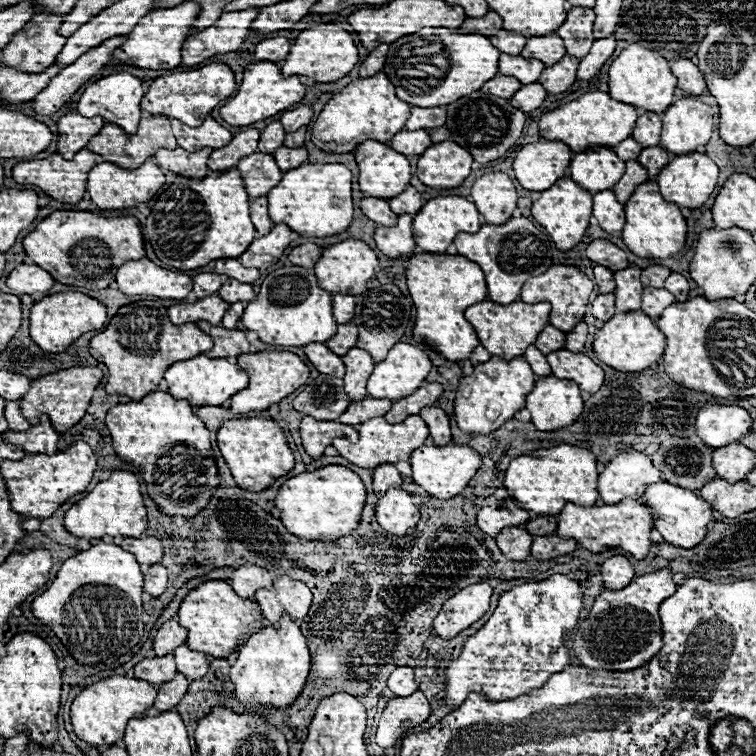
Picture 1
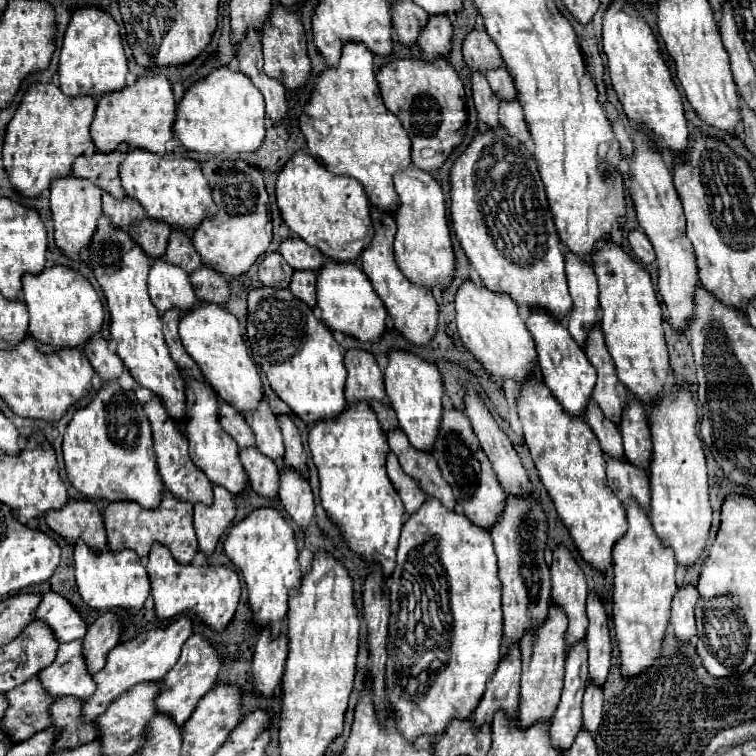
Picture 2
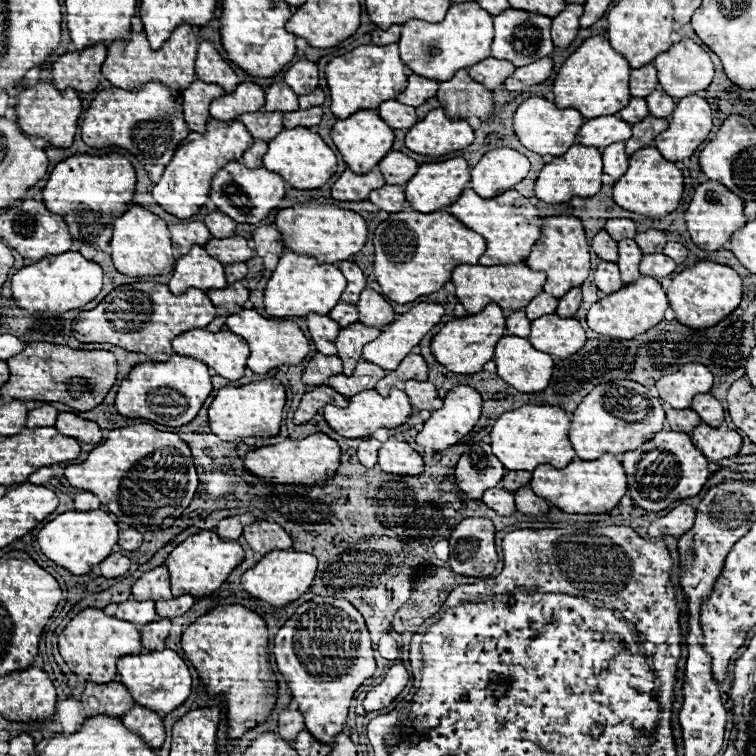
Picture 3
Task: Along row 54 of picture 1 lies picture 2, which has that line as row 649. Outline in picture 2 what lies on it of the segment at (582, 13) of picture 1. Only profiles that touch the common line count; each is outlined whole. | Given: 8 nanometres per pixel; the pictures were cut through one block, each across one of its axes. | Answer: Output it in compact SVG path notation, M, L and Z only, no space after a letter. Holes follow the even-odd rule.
M578 642L572 646L566 658L566 676L564 676L564 688L562 698L558 704L558 710L550 722L550 744L556 746L556 750L566 752L576 734L582 728L582 696L588 684L586 674L586 646L584 642Z

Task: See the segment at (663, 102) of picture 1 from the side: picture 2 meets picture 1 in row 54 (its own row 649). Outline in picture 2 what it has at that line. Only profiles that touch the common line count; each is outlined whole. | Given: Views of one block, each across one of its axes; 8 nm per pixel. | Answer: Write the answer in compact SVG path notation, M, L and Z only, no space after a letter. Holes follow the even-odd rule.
M626 502L628 532L614 546L616 584L612 594L614 636L620 648L620 674L634 678L654 666L660 658L662 640L670 620L670 602L676 594L676 558L670 548L664 548L650 526L650 518L636 502Z

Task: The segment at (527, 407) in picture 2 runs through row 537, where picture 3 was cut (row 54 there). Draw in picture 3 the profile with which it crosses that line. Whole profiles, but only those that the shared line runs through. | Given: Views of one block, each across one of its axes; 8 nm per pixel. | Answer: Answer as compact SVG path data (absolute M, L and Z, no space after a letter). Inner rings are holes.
M604 36L586 38L554 78L554 104L560 108L576 108L584 118L616 114L618 108L624 108L626 100L630 100L628 74L628 60L620 56Z

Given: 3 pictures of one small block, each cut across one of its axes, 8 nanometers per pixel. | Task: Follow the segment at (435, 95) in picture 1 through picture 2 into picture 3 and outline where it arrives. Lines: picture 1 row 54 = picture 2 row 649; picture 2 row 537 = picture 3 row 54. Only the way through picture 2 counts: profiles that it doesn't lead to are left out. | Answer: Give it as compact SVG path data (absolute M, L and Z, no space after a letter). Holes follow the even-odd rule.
M460 2L450 4L442 22L424 22L416 18L404 22L402 38L398 44L400 56L412 72L428 76L430 80L450 80L450 76L454 76L454 72L458 72L460 68L468 68L470 64L478 64L478 60L490 56L492 38L492 16L476 2Z

